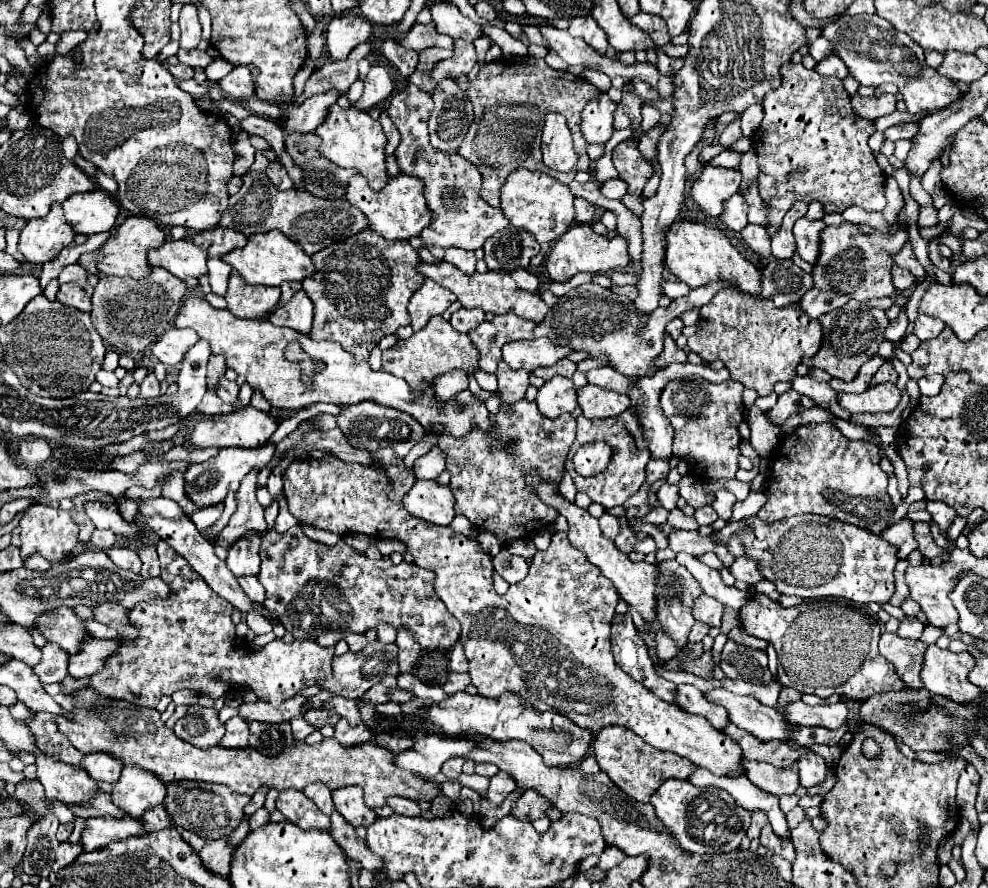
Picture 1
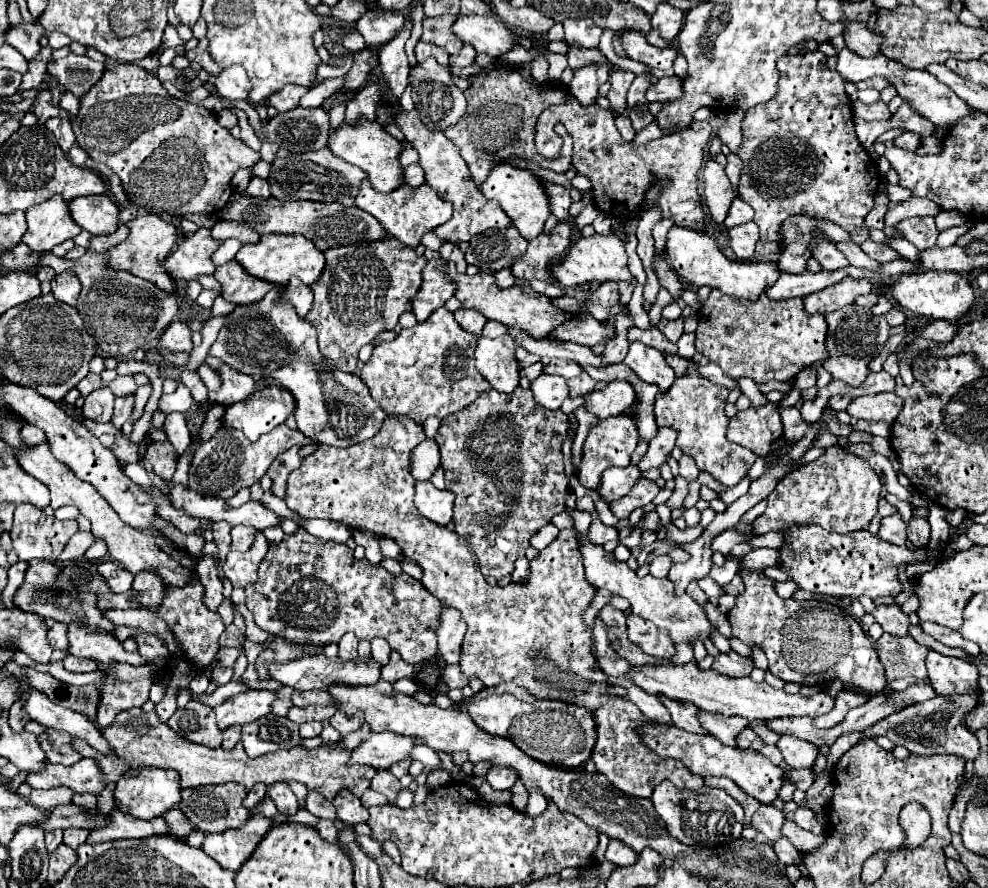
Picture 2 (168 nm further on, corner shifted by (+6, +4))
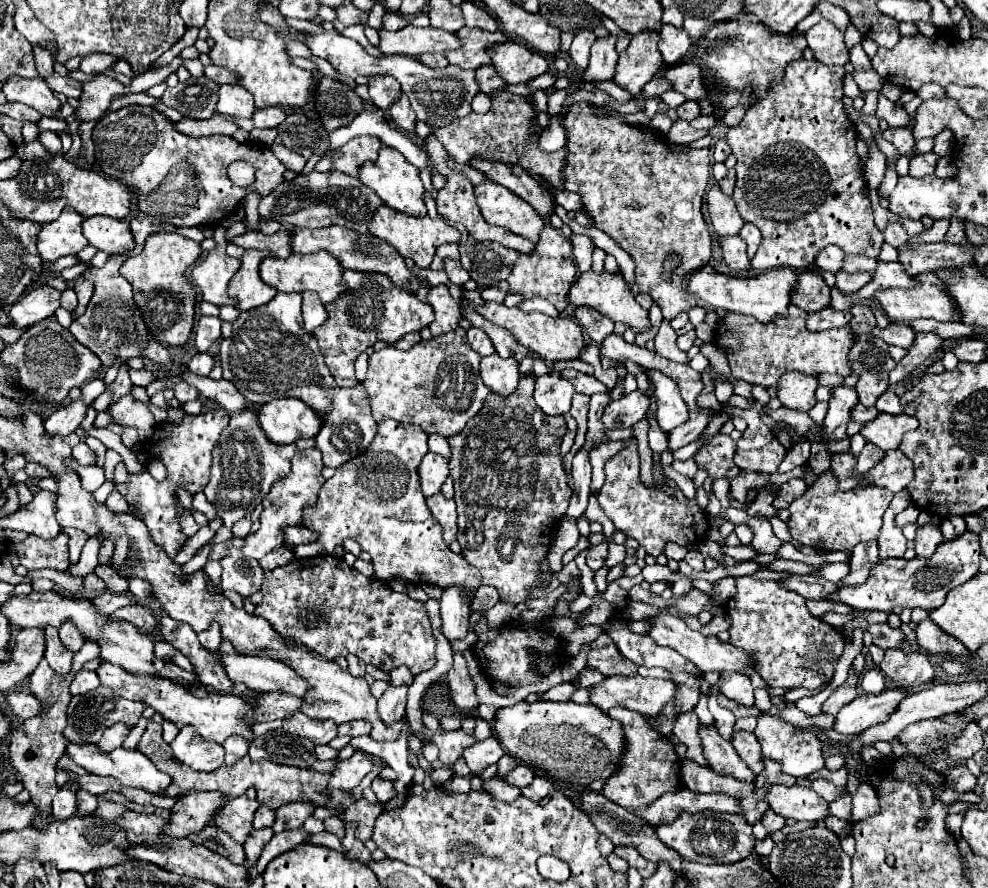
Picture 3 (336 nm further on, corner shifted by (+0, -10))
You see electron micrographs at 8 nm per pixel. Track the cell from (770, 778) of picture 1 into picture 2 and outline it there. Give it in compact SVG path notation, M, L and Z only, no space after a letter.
M788 769L786 771L786 779L790 779L792 783L796 783L798 789L808 791L812 787L816 775L814 775L812 769Z

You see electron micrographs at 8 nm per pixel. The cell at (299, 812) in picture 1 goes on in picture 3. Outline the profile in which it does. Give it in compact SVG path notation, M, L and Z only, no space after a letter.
M286 803L280 809L276 809L276 821L272 825L272 829L276 833L284 831L284 829L298 829L302 827L304 819L312 815L312 805L310 803Z

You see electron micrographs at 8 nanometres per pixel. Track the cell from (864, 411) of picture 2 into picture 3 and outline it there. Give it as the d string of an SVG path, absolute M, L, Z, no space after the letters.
M880 413L874 421L870 423L864 423L860 435L878 445L880 449L884 451L890 451L890 449L896 449L902 441L902 435L910 429L916 429L918 427L918 421L914 417L908 417L908 415L886 415L886 413Z

